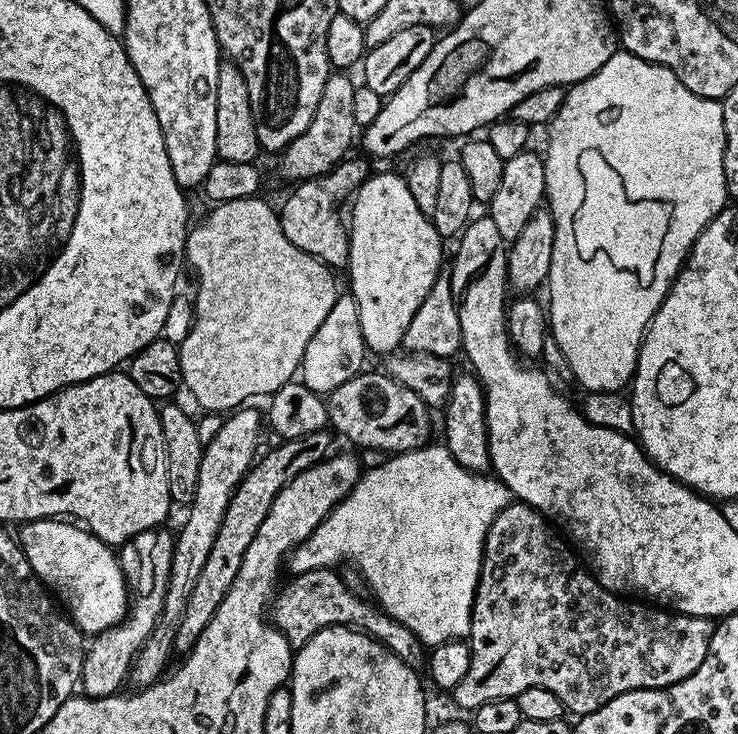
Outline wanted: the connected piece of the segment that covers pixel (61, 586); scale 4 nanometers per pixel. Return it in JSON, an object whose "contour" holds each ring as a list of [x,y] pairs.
{"contour":[[[64,518],[25,520],[19,528],[18,539],[21,550],[26,554],[26,562],[30,562],[40,583],[59,601],[63,611],[81,632],[85,634],[104,632],[124,619],[130,603],[128,584],[124,581],[117,553],[109,545],[103,544],[93,532],[79,523],[69,522]]]}

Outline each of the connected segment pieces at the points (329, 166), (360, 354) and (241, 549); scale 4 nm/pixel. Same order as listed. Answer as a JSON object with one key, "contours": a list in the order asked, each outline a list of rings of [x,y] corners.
{"contours":[[[[340,70],[329,75],[326,86],[322,86],[322,98],[318,98],[318,110],[314,110],[314,118],[310,118],[310,126],[306,126],[306,130],[279,153],[280,172],[291,182],[324,176],[352,152],[352,139],[358,136],[358,125],[354,122],[354,90],[357,85],[348,76],[351,75]]],[[[344,290],[337,295],[334,306],[330,306],[330,313],[326,314],[325,321],[318,326],[306,346],[301,364],[301,381],[308,389],[326,396],[365,371],[364,356],[366,357],[366,349],[362,322],[358,318],[358,302],[352,297],[351,291]]],[[[331,431],[306,434],[302,438],[280,440],[277,448],[261,455],[249,468],[248,473],[238,482],[234,494],[230,498],[230,506],[226,506],[226,514],[222,514],[222,526],[218,526],[218,535],[214,538],[214,546],[210,546],[210,554],[202,565],[202,574],[198,574],[198,582],[194,585],[190,599],[186,601],[186,611],[182,613],[182,626],[178,626],[178,638],[175,651],[187,654],[194,642],[210,626],[210,618],[222,606],[222,598],[230,594],[230,586],[238,578],[238,570],[242,570],[242,558],[246,558],[246,550],[250,550],[250,542],[262,530],[262,522],[266,522],[266,514],[274,506],[274,498],[278,498],[281,490],[287,486],[302,470],[320,463],[333,451]]]]}

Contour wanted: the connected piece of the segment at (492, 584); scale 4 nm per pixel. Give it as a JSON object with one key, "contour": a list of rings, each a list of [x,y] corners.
{"contour":[[[519,502],[508,504],[498,514],[498,518],[494,518],[484,539],[480,581],[476,587],[476,597],[472,607],[472,625],[467,634],[472,650],[470,670],[466,670],[466,678],[462,678],[462,682],[458,682],[458,686],[454,686],[450,690],[450,696],[458,707],[475,710],[487,700],[497,700],[507,696],[514,698],[518,694],[522,694],[522,690],[530,690],[530,686],[542,686],[546,690],[550,690],[550,694],[557,696],[569,713],[576,712],[575,715],[581,717],[606,706],[606,702],[618,698],[618,694],[626,694],[643,688],[665,688],[671,684],[682,682],[686,678],[690,678],[690,674],[694,674],[694,670],[698,670],[698,666],[702,666],[702,662],[706,658],[706,650],[710,650],[710,638],[714,627],[713,621],[709,617],[687,616],[684,612],[665,610],[663,607],[653,606],[651,603],[641,602],[636,598],[625,598],[614,592],[607,592],[596,581],[596,577],[592,575],[591,571],[581,563],[577,553],[563,539],[560,541],[552,531],[554,531],[553,525],[529,504]]]}

